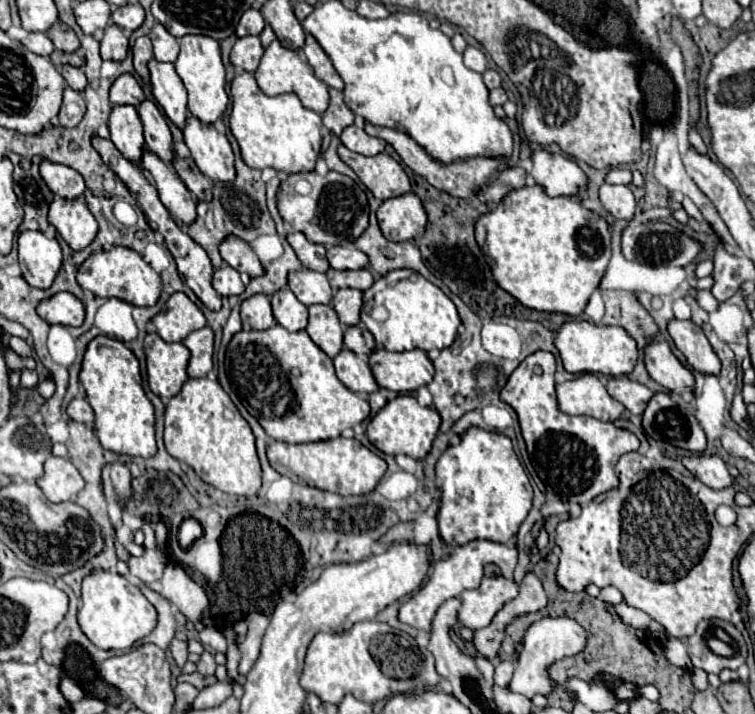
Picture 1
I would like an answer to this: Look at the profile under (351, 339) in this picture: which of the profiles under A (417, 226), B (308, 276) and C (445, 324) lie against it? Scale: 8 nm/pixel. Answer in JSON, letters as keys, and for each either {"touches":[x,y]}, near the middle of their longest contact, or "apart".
{"A":"apart","B":"apart","C":{"touches":[370,332]}}

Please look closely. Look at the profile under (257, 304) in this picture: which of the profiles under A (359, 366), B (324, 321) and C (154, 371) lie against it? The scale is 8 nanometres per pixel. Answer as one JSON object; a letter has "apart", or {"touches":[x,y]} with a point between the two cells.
{"A":"apart","B":"apart","C":"apart"}

